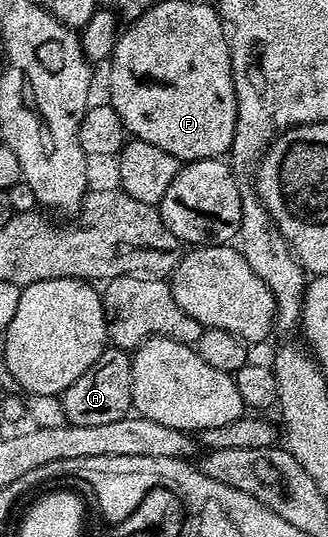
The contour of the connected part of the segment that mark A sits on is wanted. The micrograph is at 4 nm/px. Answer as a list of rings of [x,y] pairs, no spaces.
[[[107,348],[100,352],[96,364],[76,380],[60,395],[62,412],[65,421],[72,426],[87,426],[88,424],[108,424],[111,420],[120,420],[131,413],[132,400],[132,364],[131,355],[117,348]]]

